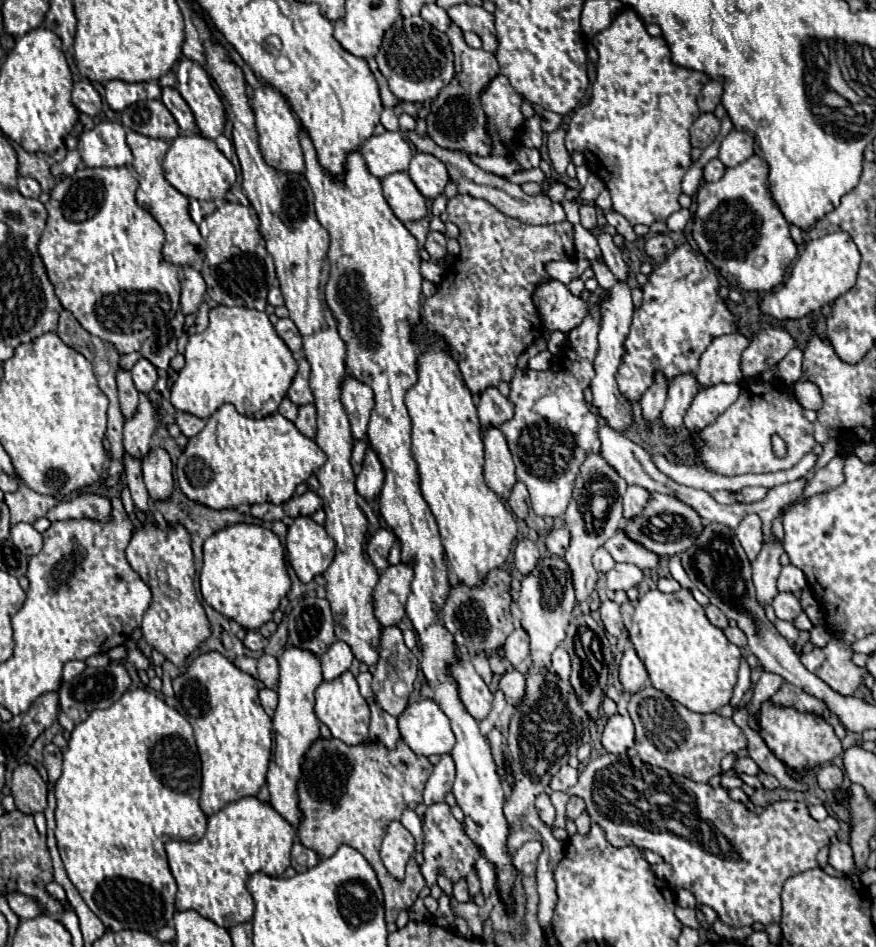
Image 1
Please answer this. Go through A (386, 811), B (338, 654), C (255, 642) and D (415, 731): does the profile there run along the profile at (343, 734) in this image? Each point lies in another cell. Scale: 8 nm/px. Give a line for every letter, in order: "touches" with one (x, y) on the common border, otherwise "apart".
A: touches (346, 743)
B: touches (336, 677)
C: apart
D: apart

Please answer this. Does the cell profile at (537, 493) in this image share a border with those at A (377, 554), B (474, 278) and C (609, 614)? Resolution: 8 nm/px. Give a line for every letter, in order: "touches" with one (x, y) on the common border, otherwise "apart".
A: apart
B: touches (513, 376)
C: apart

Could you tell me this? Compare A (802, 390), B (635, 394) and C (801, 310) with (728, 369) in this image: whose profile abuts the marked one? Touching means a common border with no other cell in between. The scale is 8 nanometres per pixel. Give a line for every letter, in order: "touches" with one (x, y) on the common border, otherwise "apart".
A: apart
B: touches (709, 345)
C: apart

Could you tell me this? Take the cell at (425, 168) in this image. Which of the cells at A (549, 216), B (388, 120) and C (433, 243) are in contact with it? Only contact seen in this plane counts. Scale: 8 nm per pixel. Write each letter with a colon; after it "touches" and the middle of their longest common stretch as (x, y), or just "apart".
A: touches (437, 159)
B: apart
C: apart

